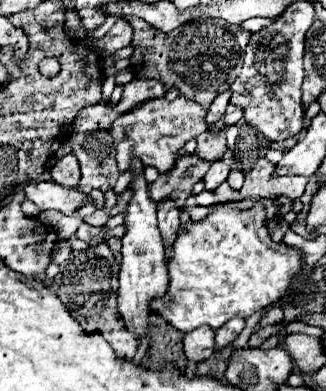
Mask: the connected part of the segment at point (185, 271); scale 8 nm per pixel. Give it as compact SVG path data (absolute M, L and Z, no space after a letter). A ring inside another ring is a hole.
M261 202L247 210L233 208L231 204L213 204L209 208L211 212L203 220L195 222L189 218L185 224L181 224L169 252L171 256L167 258L169 288L163 298L151 300L151 308L181 332L191 332L203 324L217 330L231 316L247 318L253 312L279 302L291 286L299 284L297 276L303 264L303 256L299 250L285 244L275 244L271 240L269 230L265 228L265 208Z

